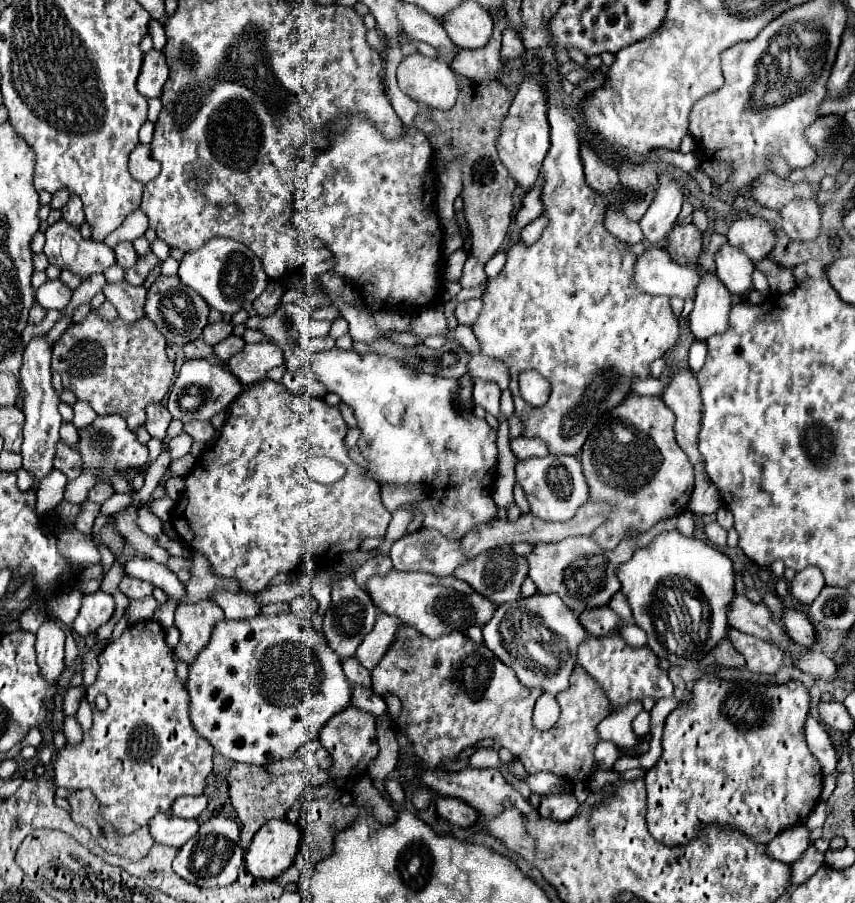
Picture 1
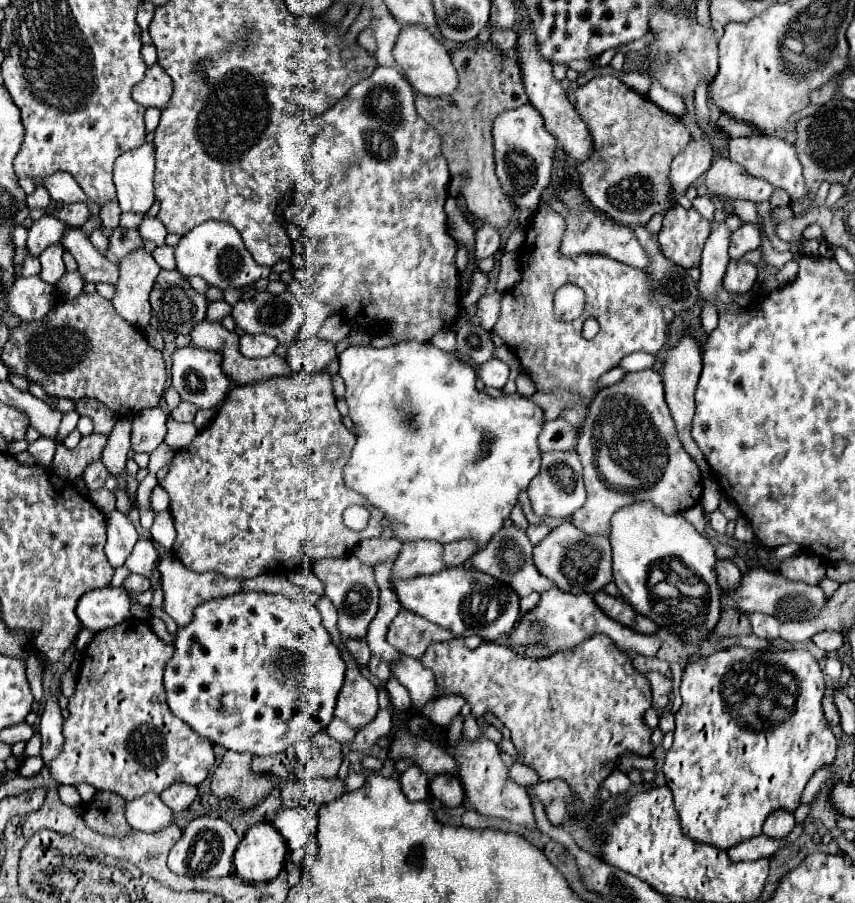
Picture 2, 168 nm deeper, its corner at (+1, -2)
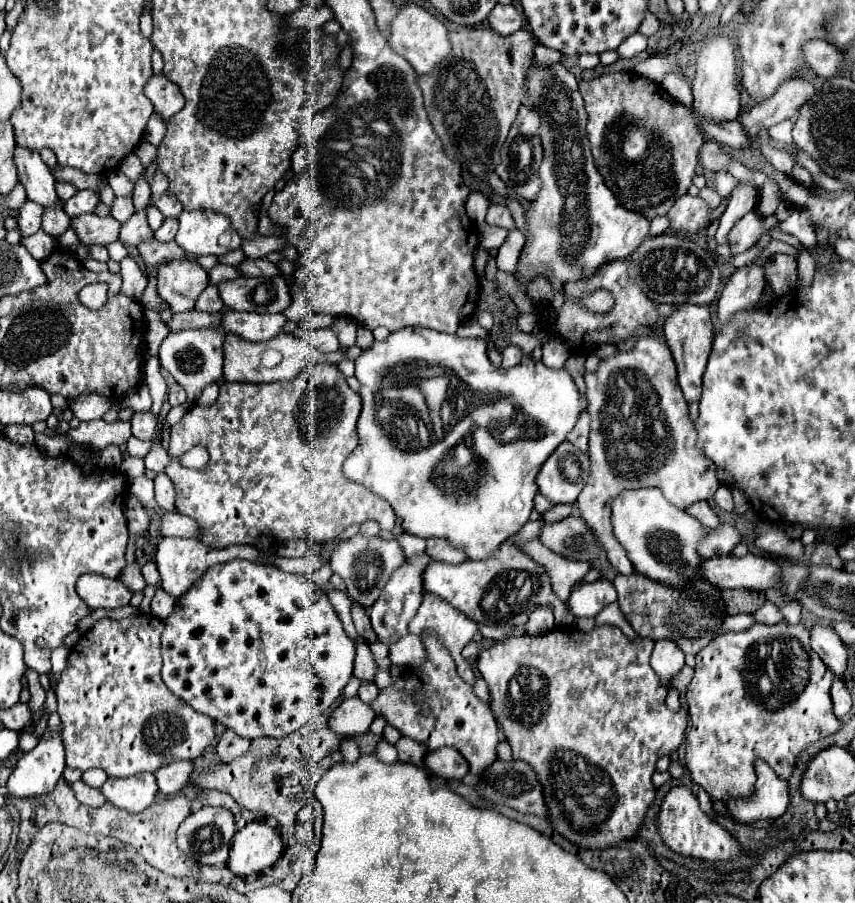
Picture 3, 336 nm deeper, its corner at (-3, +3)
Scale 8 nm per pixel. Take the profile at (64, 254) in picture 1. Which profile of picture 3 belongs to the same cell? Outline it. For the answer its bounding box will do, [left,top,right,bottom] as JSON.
[18,201,44,237]

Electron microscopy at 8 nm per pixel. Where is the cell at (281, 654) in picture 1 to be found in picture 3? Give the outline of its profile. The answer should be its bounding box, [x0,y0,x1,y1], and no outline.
[162,561,354,739]

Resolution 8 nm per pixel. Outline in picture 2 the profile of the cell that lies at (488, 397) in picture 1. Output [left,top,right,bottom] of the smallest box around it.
[476,358,510,388]

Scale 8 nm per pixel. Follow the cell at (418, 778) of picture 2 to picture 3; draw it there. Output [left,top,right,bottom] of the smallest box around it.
[396,737,428,767]

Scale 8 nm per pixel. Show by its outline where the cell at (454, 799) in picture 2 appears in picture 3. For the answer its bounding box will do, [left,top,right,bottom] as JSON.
[426,749,468,781]

